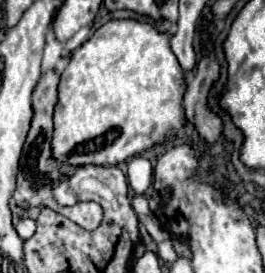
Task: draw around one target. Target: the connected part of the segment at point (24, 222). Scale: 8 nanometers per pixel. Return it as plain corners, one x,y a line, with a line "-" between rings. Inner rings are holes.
20,217
16,223
16,231
22,239
28,239
28,235
32,235
32,231
36,231
36,221
32,221
28,217

